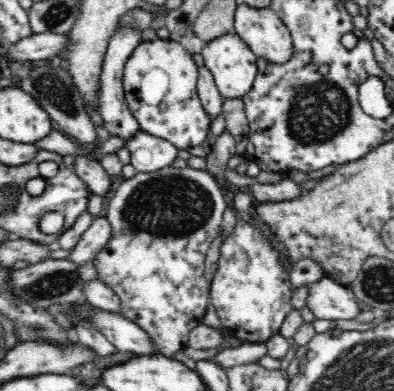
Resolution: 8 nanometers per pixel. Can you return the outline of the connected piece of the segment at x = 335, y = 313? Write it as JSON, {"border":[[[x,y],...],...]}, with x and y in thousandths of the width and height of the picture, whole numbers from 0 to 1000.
{"border":[[[830,703],[787,737],[777,783],[802,816],[835,816],[843,824],[906,816],[919,798],[901,747],[886,731],[843,719]]]}

